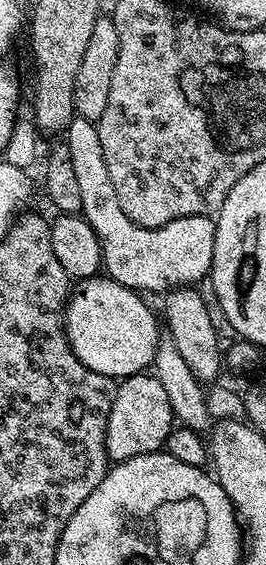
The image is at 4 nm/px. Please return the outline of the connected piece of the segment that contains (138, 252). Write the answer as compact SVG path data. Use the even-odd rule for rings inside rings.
M75 116L69 127L64 130L64 144L68 147L71 156L72 168L79 183L81 216L97 233L101 245L103 270L112 280L127 286L135 292L148 293L148 291L167 292L173 288L190 287L199 284L200 279L205 280L209 274L212 255L215 253L215 220L207 214L200 216L185 216L174 219L164 227L140 228L128 215L124 215L120 201L116 198L116 189L109 178L108 167L105 166L104 153L100 146L97 124L83 117Z

